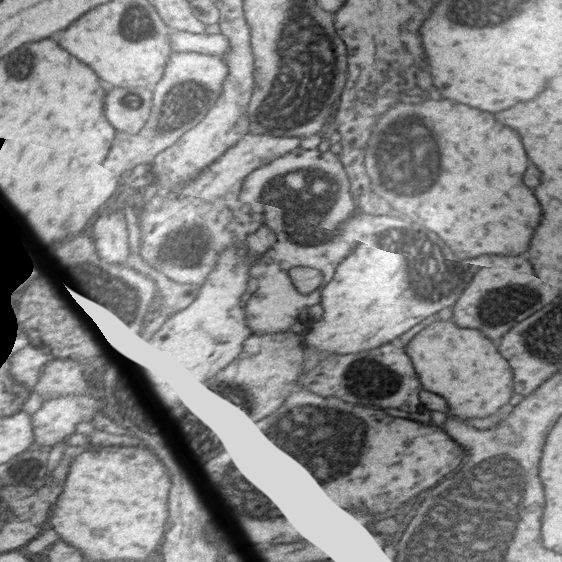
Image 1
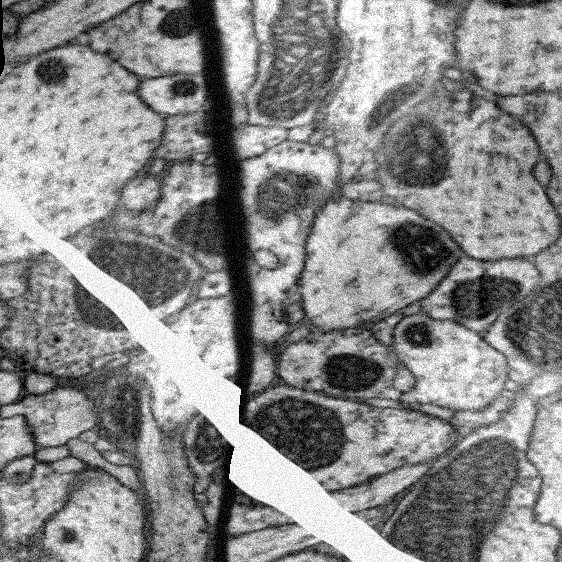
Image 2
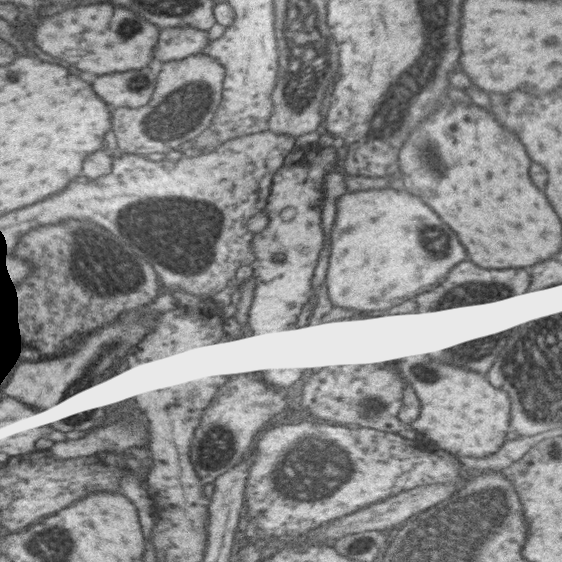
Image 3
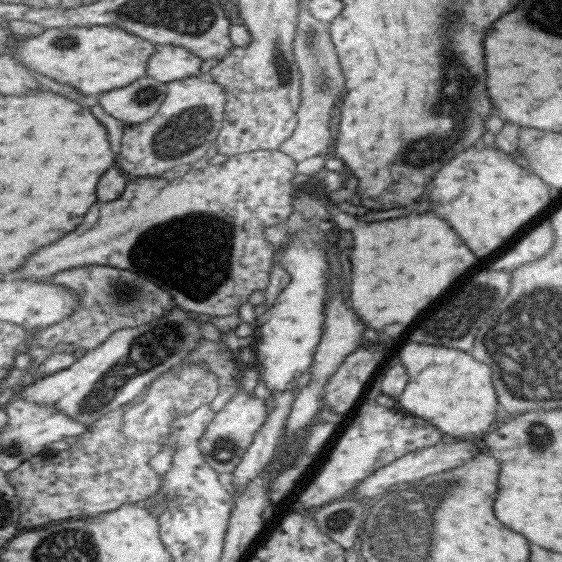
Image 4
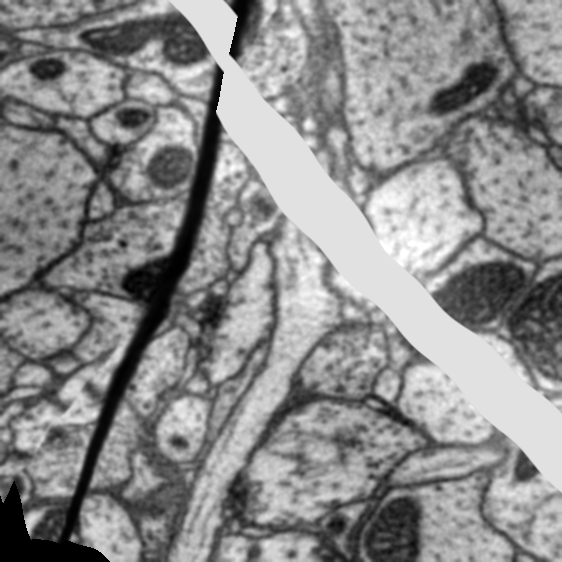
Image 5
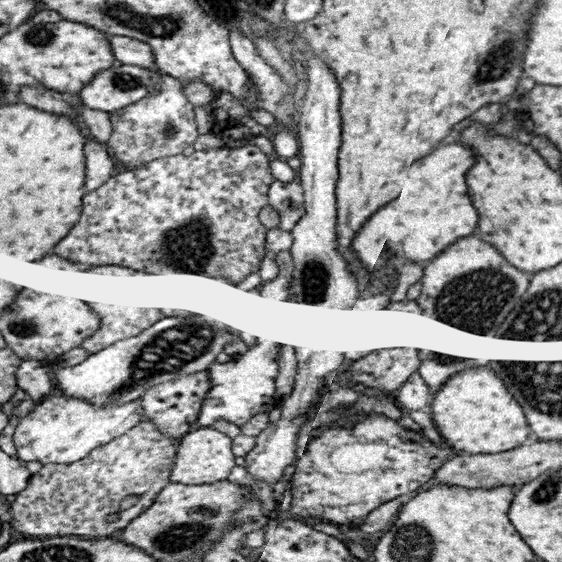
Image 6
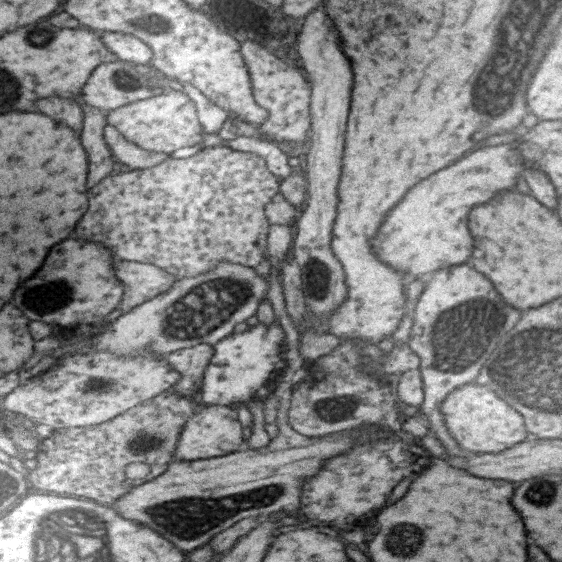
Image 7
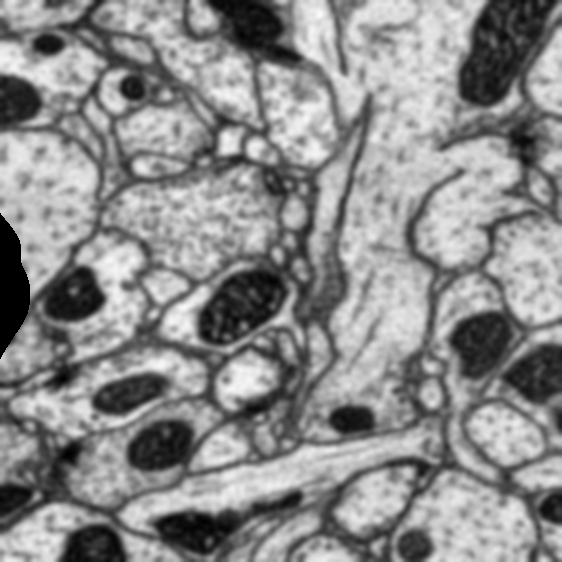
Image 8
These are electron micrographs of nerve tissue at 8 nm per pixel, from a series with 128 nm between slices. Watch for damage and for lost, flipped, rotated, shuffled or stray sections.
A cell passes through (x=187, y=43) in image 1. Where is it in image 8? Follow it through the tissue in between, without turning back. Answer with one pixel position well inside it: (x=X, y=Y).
(x=134, y=50)

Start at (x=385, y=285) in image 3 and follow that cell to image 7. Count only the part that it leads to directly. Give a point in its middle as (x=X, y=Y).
(x=429, y=230)

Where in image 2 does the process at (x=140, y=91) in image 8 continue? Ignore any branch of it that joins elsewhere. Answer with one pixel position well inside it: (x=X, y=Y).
(x=180, y=94)

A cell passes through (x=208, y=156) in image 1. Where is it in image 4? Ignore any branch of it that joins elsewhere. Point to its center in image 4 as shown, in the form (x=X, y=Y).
(x=263, y=84)

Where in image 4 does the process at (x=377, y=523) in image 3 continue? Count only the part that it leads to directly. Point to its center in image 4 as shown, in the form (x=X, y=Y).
(x=443, y=457)

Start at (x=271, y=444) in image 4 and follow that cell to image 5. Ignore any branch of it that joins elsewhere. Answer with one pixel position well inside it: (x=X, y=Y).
(x=230, y=393)

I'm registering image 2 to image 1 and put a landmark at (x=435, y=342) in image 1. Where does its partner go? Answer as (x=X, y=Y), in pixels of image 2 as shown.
(x=411, y=331)

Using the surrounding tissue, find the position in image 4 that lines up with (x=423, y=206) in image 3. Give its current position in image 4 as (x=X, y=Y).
(x=443, y=233)

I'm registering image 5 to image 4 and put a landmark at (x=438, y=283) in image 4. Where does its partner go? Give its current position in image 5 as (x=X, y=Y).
(x=436, y=237)

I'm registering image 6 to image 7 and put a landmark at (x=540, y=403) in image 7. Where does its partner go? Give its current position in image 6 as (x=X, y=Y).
(x=545, y=400)

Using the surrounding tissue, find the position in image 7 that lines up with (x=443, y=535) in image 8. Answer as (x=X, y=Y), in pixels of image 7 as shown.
(x=430, y=525)

